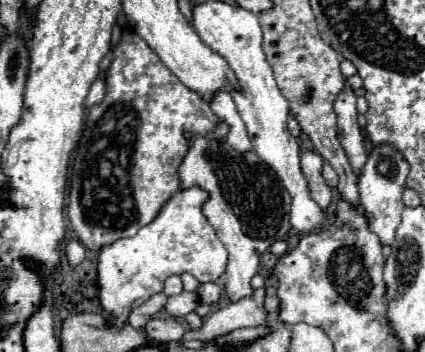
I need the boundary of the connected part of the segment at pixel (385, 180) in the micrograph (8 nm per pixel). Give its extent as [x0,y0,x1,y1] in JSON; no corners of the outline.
[360,146,408,246]

